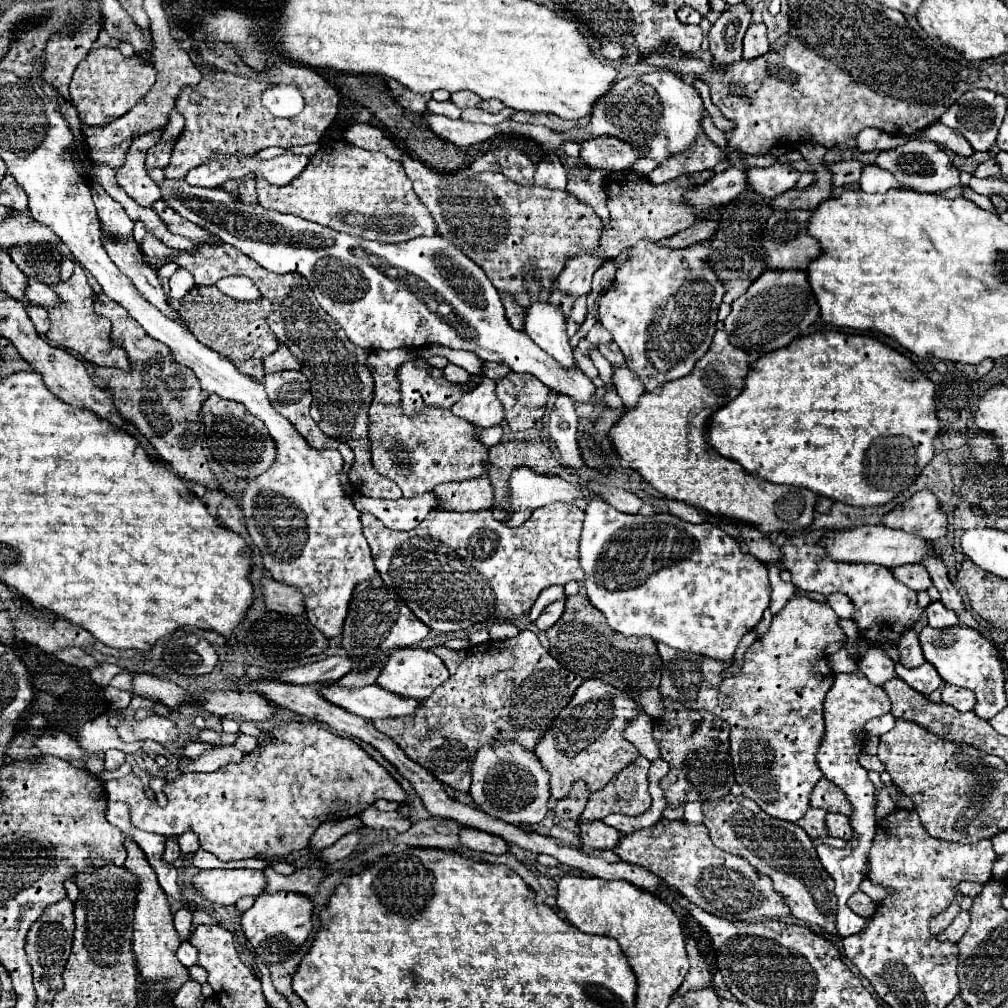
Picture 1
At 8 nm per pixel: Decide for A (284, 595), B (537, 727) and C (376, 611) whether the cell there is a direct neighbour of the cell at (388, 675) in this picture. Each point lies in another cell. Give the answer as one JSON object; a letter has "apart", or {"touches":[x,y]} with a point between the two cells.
{"A":"apart","B":{"touches":[446,668]},"C":{"touches":[392,653]}}

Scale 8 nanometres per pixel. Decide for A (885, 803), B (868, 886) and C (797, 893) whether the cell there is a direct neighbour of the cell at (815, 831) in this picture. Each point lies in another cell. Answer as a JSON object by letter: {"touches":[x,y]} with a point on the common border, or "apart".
{"A":"apart","B":"apart","C":{"touches":[804,831]}}

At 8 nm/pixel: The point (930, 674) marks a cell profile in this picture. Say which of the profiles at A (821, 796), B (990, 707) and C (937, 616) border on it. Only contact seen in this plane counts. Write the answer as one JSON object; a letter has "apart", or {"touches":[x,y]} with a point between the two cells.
{"A":"apart","B":{"touches":[935,669]},"C":"apart"}

